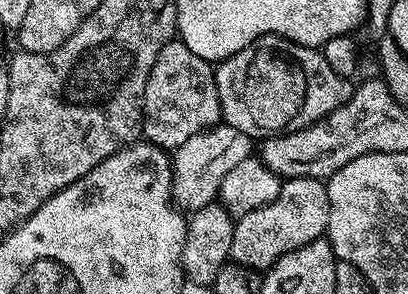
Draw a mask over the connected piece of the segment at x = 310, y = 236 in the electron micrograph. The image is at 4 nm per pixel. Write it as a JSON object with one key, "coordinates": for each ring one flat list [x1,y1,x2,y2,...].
{"coordinates":[[290,177,281,184,278,199,235,218,234,239,230,243,231,260,248,269,267,271,278,259,308,243,321,240,330,223,330,195,319,177]]}

